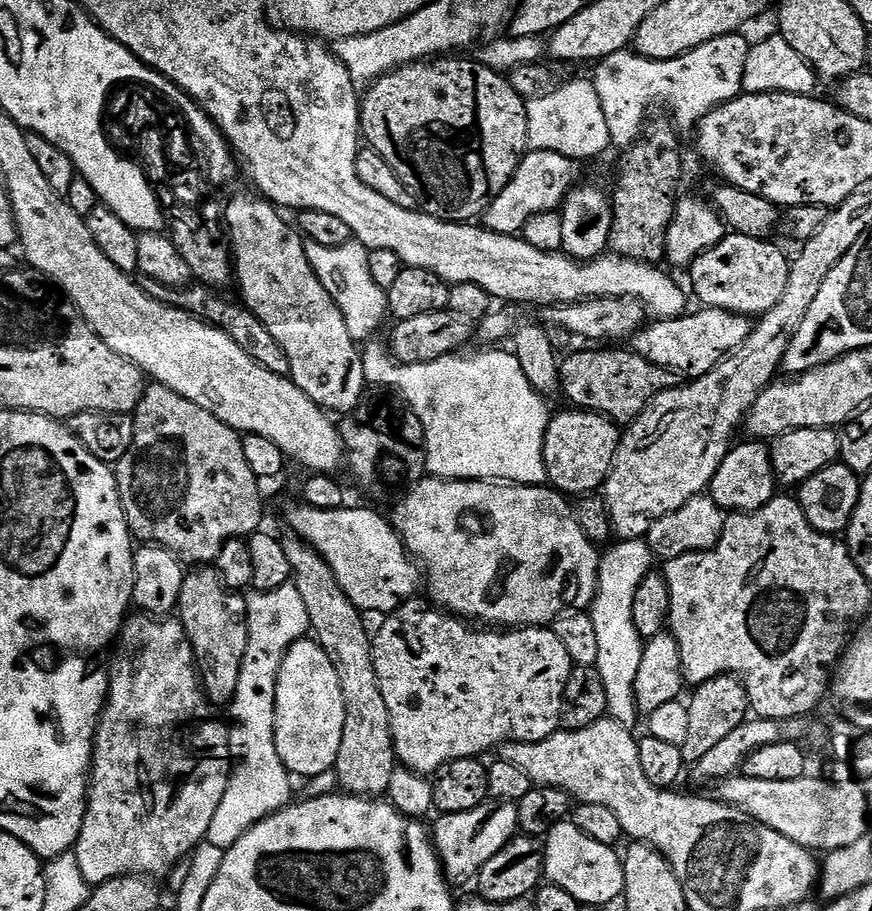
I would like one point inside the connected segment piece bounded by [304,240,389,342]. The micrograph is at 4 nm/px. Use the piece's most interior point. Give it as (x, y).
(345, 270)

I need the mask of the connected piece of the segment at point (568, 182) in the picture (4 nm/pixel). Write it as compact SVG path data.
M529 151L527 155L525 155L523 162L518 166L516 173L510 178L508 185L502 190L502 194L498 194L492 199L492 205L488 207L487 212L485 212L482 217L483 227L498 234L514 236L523 233L528 220L534 218L539 212L556 212L557 209L563 205L564 199L577 183L576 172L572 168L575 168L574 162L562 154Z

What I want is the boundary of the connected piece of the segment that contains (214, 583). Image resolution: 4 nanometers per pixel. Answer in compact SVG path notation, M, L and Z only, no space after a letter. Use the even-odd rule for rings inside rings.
M200 566L189 571L182 582L182 594L178 605L178 619L188 635L190 646L194 650L196 669L200 671L200 683L209 705L231 705L234 694L238 690L238 674L242 666L242 658L246 654L248 641L248 601L241 593L232 592L222 582L215 567Z

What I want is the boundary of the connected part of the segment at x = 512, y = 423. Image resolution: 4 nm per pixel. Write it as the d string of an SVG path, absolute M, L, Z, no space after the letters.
M372 342L363 349L364 358L364 379L369 385L383 386L388 390L395 390L399 395L404 397L404 401L418 414L418 418L424 427L424 453L426 454L427 475L432 478L442 480L487 480L489 482L511 482L513 484L534 484L543 485L547 481L546 466L544 465L544 435L548 429L550 411L544 405L545 397L533 388L532 384L522 372L522 366L518 358L511 351L500 352L504 350L480 350L473 360L464 360L460 364L460 356L453 354L443 356L429 364L398 364L390 359L390 352L387 347L384 348L377 342Z

